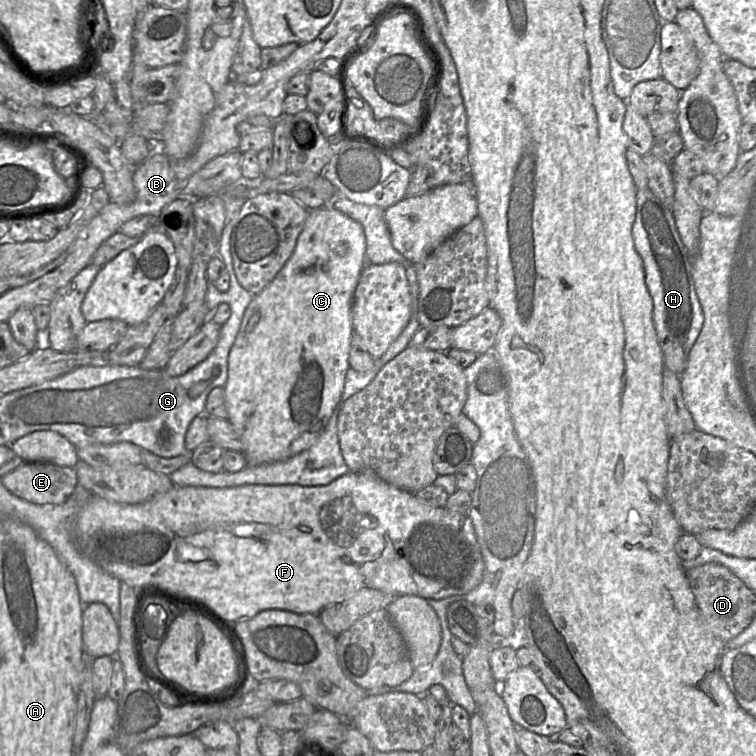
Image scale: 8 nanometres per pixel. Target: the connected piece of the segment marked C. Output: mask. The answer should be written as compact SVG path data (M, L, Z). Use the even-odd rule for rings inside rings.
M331 206L310 210L292 255L274 279L247 306L240 329L229 352L228 378L224 385L224 391L228 421L233 425L245 445L243 454L248 465L259 465L288 459L311 447L325 430L335 407L340 401L344 390L346 372L349 368L348 359L353 335L351 308L360 274L367 264L365 253L366 238L360 223Z

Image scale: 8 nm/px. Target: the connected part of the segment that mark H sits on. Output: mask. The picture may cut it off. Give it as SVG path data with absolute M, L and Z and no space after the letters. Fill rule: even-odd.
M649 188L637 189L632 235L643 261L645 283L653 299L653 322L663 351L664 366L680 376L703 326L704 315L692 277L690 257L671 209Z

